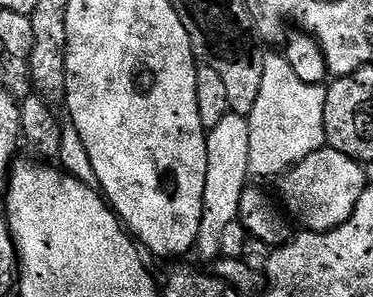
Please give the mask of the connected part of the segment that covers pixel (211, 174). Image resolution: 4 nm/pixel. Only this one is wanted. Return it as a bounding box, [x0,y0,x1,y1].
[196,113,251,261]

